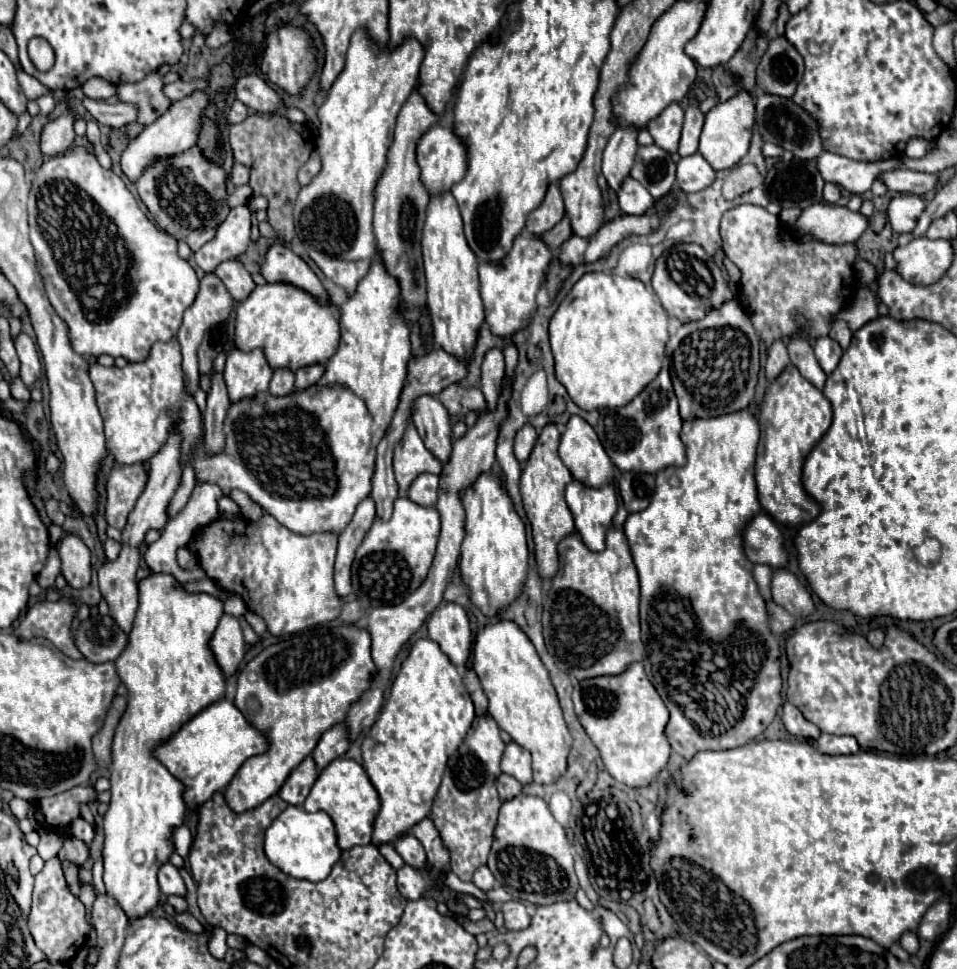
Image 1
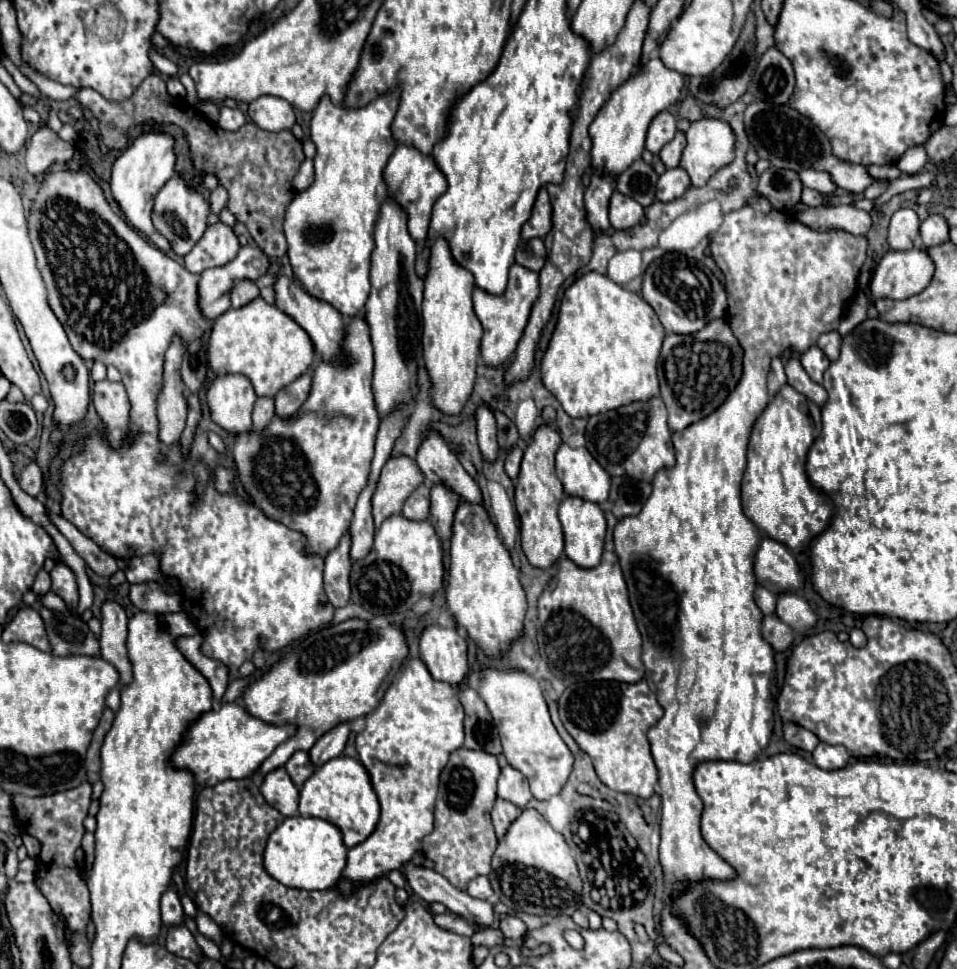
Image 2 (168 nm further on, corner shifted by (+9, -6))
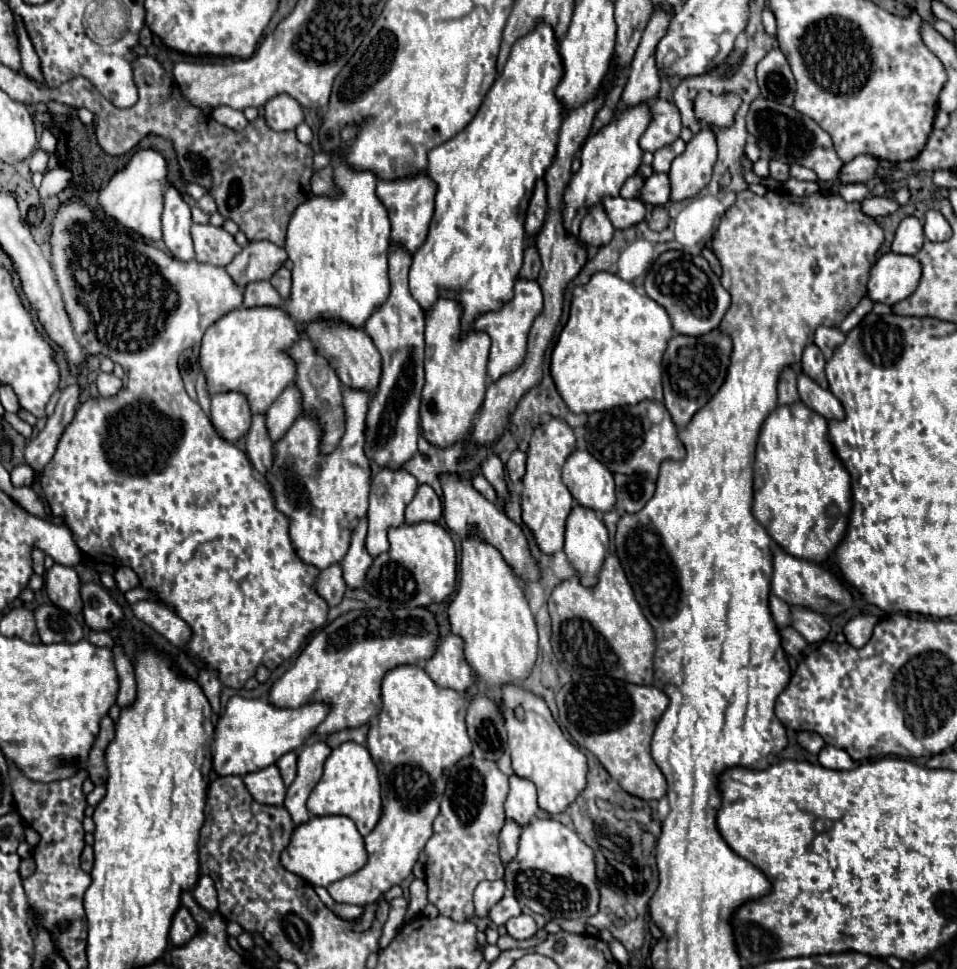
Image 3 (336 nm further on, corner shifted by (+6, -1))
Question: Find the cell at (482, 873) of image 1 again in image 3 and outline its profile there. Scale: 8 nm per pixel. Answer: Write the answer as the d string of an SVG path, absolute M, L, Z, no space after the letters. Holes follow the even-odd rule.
M483 880L475 890L475 914L479 918L487 918L489 910L503 898L505 882L503 880Z

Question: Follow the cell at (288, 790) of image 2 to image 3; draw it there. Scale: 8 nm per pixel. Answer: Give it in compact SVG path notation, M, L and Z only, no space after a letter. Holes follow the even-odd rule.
M267 766L263 770L251 772L243 776L245 788L253 796L255 802L259 804L269 804L269 806L281 806L285 800L285 784L281 782L281 774L277 766Z

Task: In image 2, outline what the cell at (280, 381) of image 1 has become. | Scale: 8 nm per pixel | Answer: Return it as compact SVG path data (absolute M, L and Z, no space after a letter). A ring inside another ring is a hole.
M258 397L252 413L254 429L258 431L258 427L266 427L266 423L270 423L272 417L274 417L274 397Z

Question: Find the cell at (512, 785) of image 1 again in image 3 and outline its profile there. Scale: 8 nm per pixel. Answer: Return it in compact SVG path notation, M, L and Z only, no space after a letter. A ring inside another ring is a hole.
M507 820L499 834L499 856L501 856L503 866L507 866L517 856L519 836L521 836L521 828L515 822Z

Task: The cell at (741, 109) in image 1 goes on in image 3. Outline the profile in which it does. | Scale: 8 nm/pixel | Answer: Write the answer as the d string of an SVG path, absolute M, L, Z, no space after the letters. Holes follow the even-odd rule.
M701 130L687 144L685 152L677 156L669 170L671 200L687 200L697 196L711 180L711 172L717 160L717 144L711 130Z

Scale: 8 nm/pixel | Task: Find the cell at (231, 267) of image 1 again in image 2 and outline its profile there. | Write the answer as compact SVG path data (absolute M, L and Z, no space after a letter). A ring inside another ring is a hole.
M242 279L242 281L236 281L236 285L232 287L230 301L232 301L232 307L242 307L242 305L250 303L252 299L256 299L258 295L260 295L260 291L258 291L256 283L250 279Z

